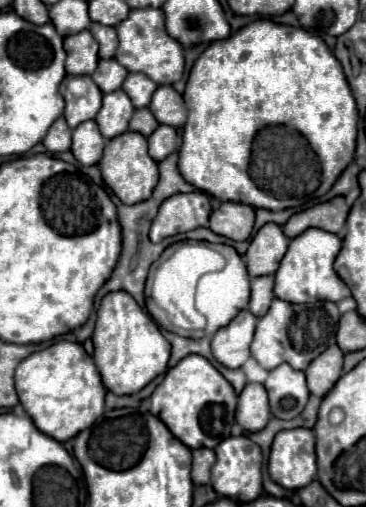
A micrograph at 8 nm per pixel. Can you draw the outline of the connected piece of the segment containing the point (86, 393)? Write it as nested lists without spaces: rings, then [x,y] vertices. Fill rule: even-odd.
[[[58,341],[26,357],[16,369],[16,391],[20,405],[32,417],[34,425],[58,441],[76,437],[80,431],[92,427],[104,413],[106,387],[100,381],[92,357],[74,341]]]

